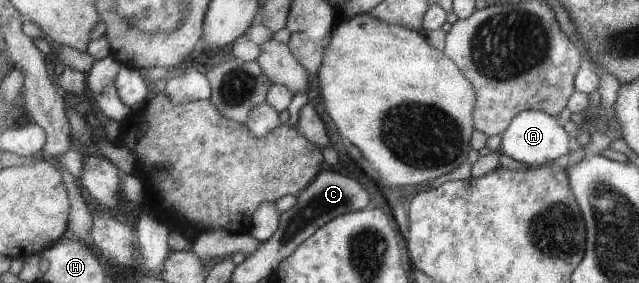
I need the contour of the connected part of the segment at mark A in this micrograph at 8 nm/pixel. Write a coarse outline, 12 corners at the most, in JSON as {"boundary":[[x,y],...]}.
{"boundary":[[524,110],[499,153],[538,167],[572,151],[554,116]]}

